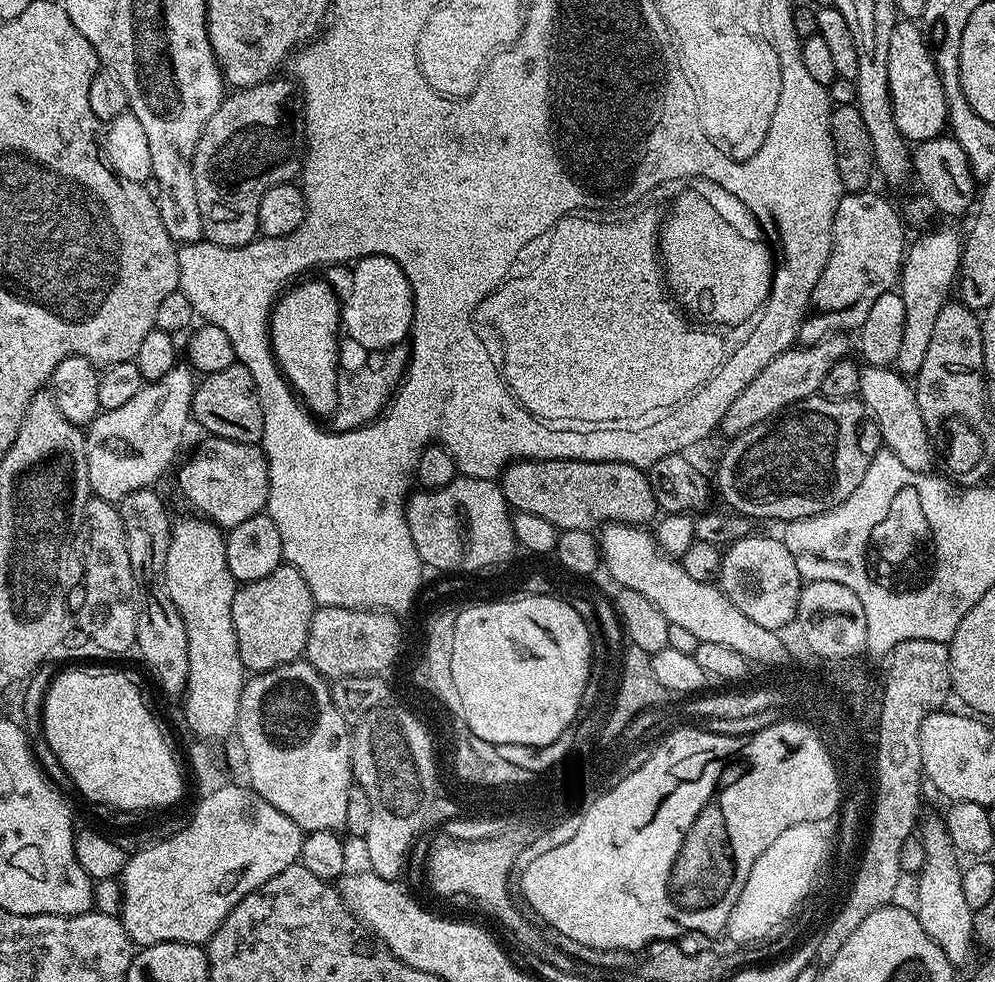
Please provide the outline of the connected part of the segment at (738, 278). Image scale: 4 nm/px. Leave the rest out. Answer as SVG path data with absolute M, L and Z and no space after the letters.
M686 192L678 197L672 204L672 213L663 217L664 223L664 254L668 262L668 273L671 276L673 287L680 294L680 298L687 304L687 309L692 312L693 317L703 318L711 321L716 326L722 324L740 324L743 320L751 321L753 317L763 308L768 301L768 295L772 289L772 274L774 271L774 252L767 248L760 240L751 240L748 236L743 236L734 225L730 224L724 217L720 216L715 206L704 196L699 196L696 192Z

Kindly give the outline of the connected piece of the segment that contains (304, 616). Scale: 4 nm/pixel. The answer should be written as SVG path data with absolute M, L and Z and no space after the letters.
M281 562L266 578L258 578L249 584L240 584L234 594L232 617L234 618L234 634L238 638L238 654L242 658L245 669L249 673L274 670L274 666L282 666L286 662L299 660L305 655L310 634L310 622L314 611L314 601L310 594L310 586L306 586L306 578L298 574L298 570L287 562Z

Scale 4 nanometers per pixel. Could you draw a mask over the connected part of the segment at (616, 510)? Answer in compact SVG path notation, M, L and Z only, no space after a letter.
M518 460L504 469L498 483L509 509L538 514L558 530L592 530L609 522L648 526L658 516L647 471L622 462Z

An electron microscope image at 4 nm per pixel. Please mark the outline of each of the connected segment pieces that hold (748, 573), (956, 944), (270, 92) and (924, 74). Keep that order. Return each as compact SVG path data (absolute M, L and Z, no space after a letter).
M751 534L727 545L723 554L718 586L730 598L730 602L734 602L734 606L746 614L746 618L758 622L758 626L766 626L766 630L771 632L784 630L788 623L792 624L797 619L802 578L783 539Z
M943 819L926 820L918 828L918 839L924 844L926 858L922 870L915 877L914 911L918 922L922 922L922 930L926 930L926 934L930 934L930 938L934 938L938 946L942 946L942 954L946 954L946 958L953 966L968 964L972 960L972 948L974 949L972 935L974 909L966 902L966 893L962 891L964 873L962 860L950 842L950 834Z
M291 79L263 80L249 88L241 88L225 95L224 100L210 114L202 138L194 150L194 194L198 194L198 214L202 214L203 239L220 248L241 248L257 239L258 205L262 194L279 184L293 183L299 177L304 162L304 122L298 88Z
M897 19L890 34L890 98L894 122L909 142L929 140L948 128L948 103L925 33L913 21Z

